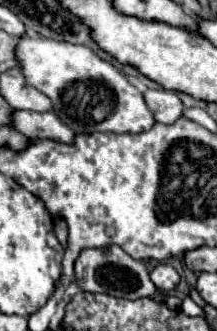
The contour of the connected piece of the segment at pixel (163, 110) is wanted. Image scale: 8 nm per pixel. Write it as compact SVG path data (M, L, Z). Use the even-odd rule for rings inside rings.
M147 90L145 102L153 112L155 120L161 124L173 124L183 116L183 102L171 90Z

